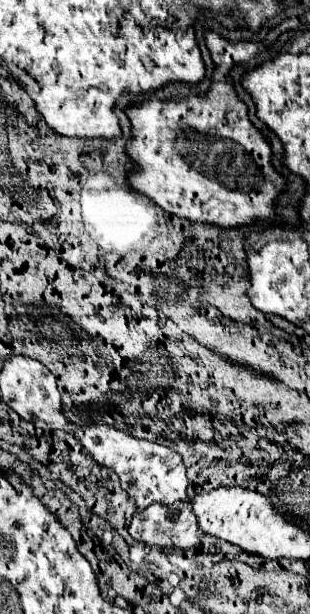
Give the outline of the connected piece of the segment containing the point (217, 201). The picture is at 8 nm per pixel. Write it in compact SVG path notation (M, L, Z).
M212 32L206 34L206 44L216 64L212 88L206 96L190 96L186 100L148 100L126 110L134 134L134 140L126 150L136 166L134 172L130 172L130 184L166 212L186 220L212 224L224 230L238 230L260 220L278 224L274 206L276 198L284 194L288 180L272 166L270 140L250 122L248 106L238 98L230 78L234 62L248 62L248 56L252 58L252 52L260 52L260 46L254 42L228 44Z

